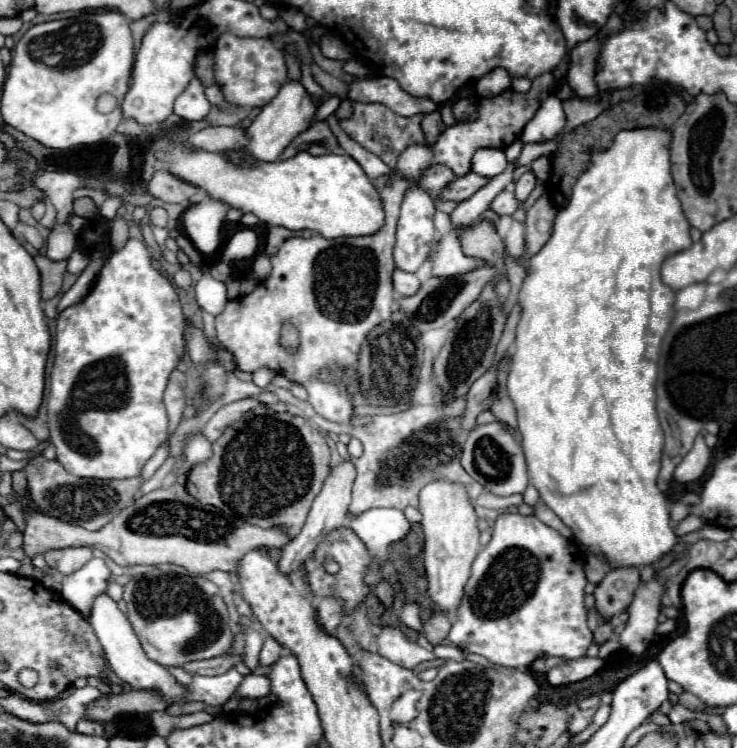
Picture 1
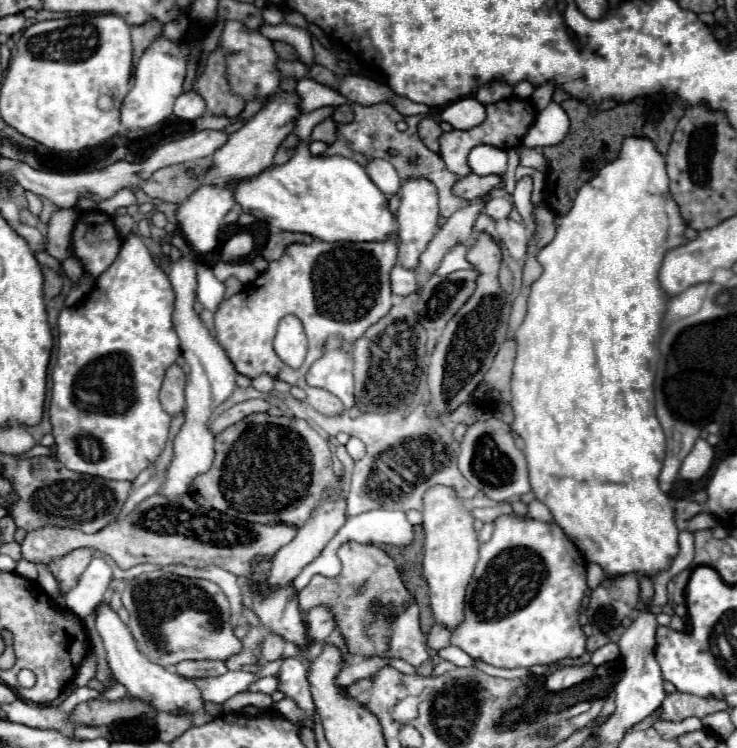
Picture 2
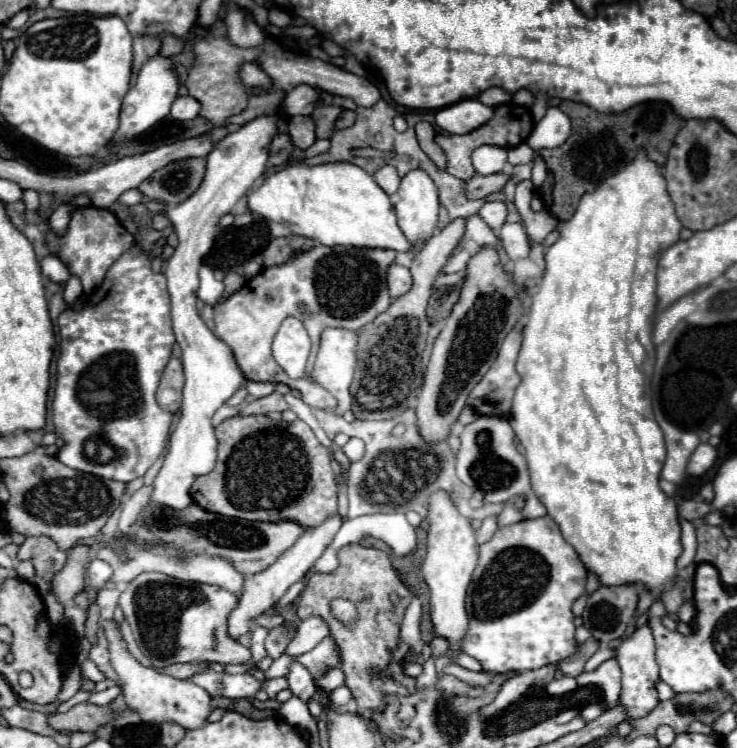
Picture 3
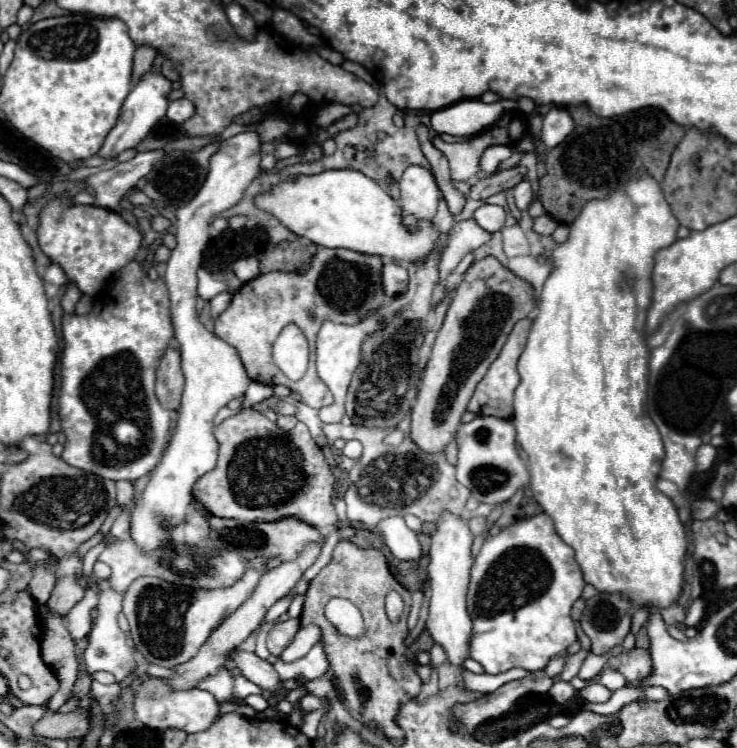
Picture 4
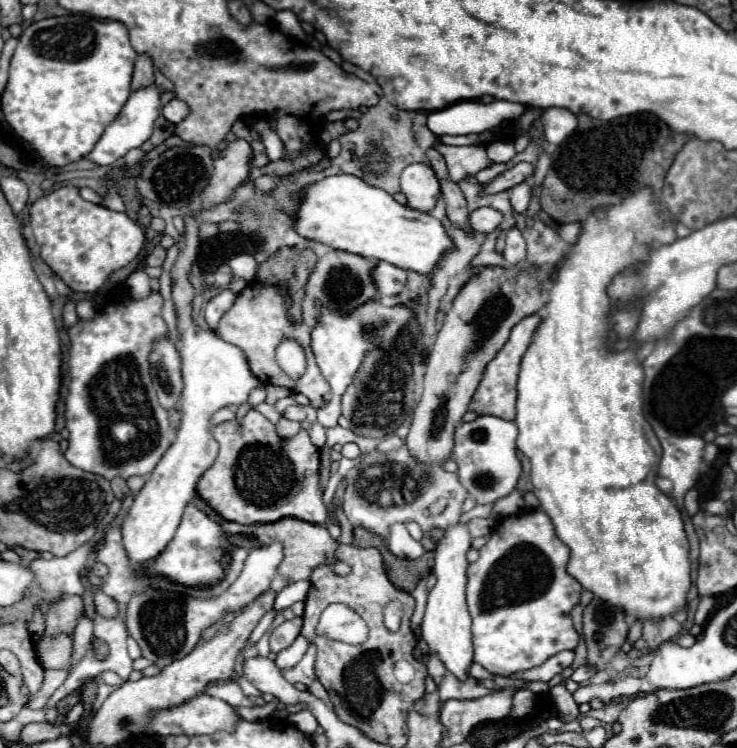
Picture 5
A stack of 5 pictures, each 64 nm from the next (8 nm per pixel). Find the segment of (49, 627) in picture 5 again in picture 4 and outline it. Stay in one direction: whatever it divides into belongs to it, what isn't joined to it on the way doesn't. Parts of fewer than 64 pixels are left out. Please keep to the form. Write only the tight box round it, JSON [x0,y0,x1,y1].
[48,578,84,618]

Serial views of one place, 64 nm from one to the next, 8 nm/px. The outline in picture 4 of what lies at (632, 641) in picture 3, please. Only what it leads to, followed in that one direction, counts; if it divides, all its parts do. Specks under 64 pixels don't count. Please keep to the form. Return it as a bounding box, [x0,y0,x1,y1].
[620,648,652,682]

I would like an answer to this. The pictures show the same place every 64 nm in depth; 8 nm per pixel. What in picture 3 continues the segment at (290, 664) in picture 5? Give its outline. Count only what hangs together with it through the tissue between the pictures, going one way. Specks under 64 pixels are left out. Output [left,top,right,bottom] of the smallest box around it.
[286,616,328,658]

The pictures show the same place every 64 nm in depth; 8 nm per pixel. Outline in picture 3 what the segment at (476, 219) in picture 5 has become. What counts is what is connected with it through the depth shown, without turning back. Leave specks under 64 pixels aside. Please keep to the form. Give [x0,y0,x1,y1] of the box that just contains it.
[478,202,506,230]

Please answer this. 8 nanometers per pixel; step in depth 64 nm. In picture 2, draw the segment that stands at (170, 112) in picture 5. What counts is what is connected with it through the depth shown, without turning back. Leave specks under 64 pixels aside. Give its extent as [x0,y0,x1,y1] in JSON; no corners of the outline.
[174,92,206,120]

